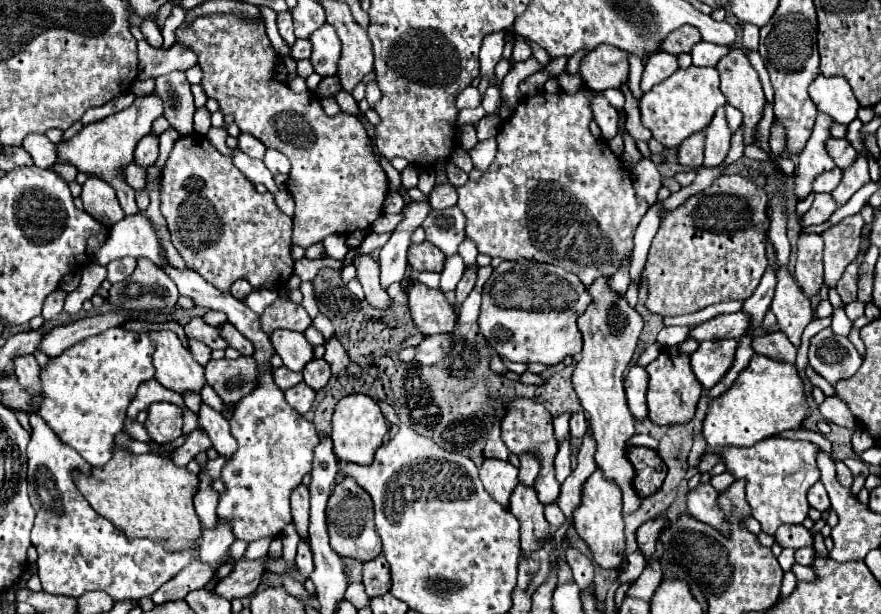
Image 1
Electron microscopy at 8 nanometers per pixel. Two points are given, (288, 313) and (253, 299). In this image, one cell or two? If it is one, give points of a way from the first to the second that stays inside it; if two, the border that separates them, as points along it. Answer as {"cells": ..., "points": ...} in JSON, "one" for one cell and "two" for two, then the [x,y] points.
{"cells":"two","points":[[260,315],[265,311],[265,308],[270,303],[272,303],[272,301],[275,301],[279,296]]}

